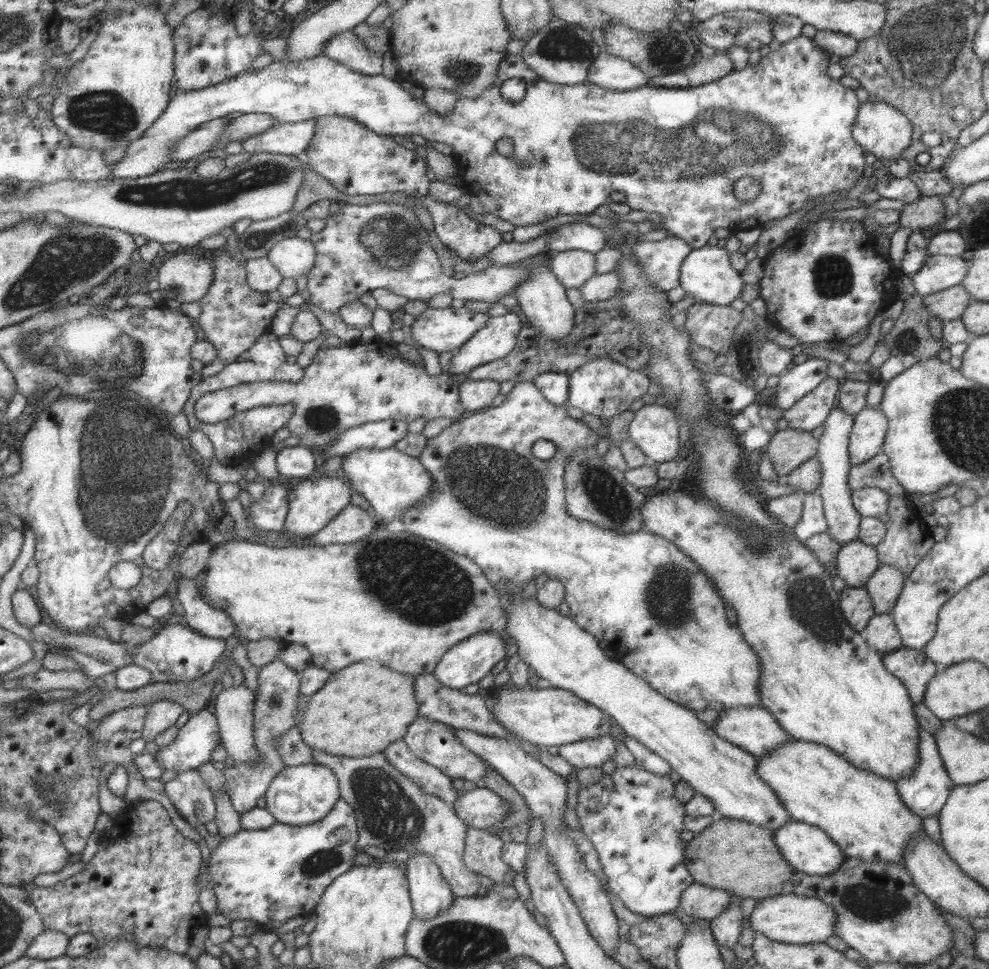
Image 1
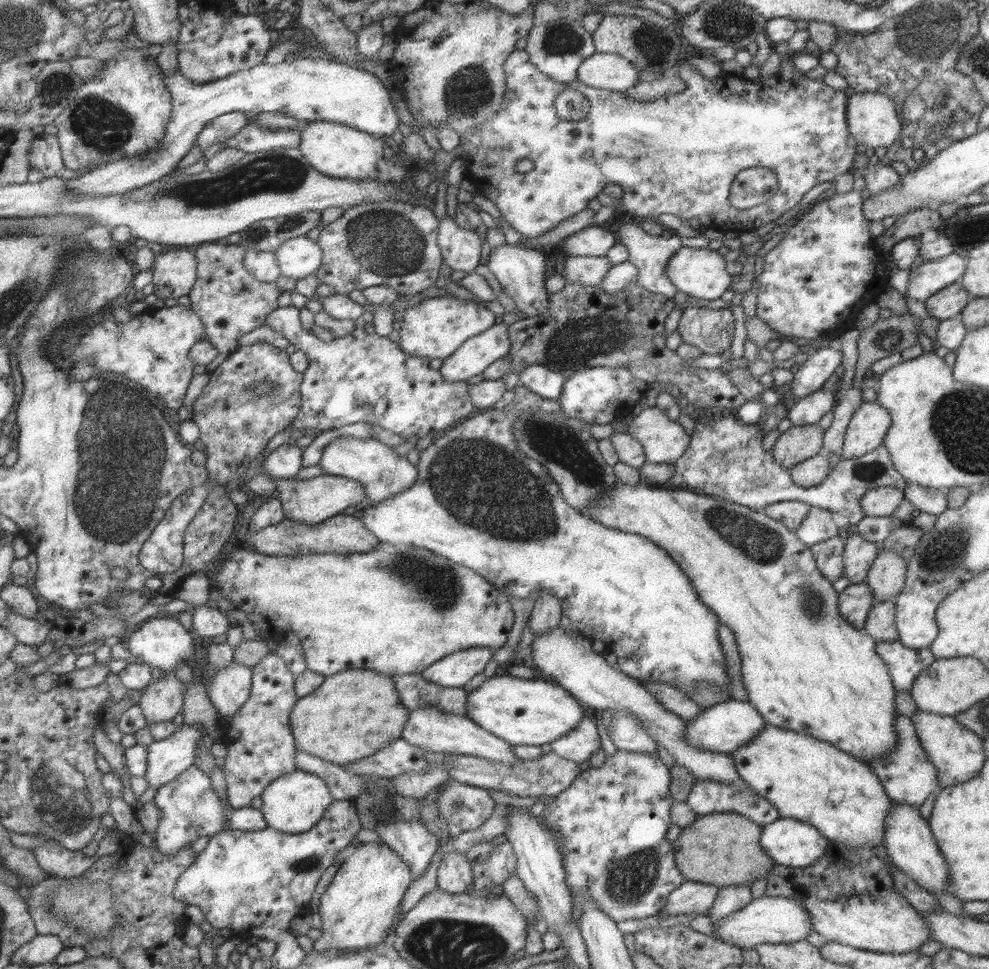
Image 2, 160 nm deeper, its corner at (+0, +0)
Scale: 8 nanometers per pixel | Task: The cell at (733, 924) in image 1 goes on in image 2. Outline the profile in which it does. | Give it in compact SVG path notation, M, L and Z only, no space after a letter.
M727 885L718 888L707 914L710 920L717 921L718 918L727 916L749 904L749 901L753 899L749 887L749 885Z

